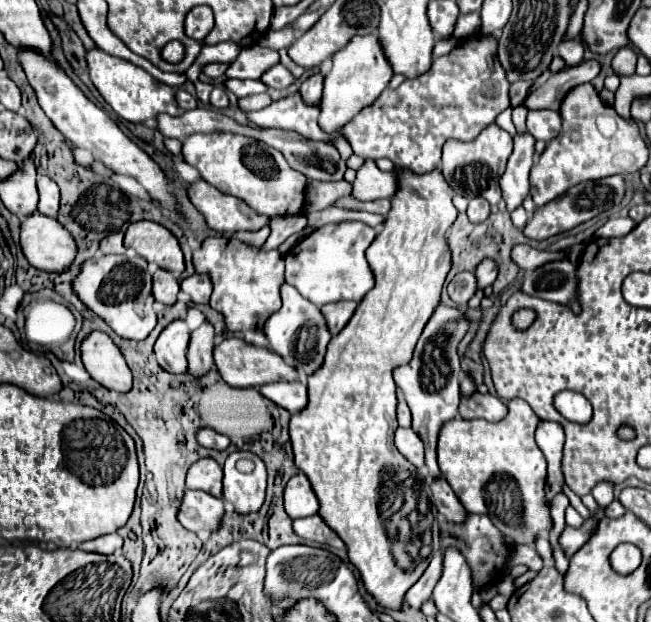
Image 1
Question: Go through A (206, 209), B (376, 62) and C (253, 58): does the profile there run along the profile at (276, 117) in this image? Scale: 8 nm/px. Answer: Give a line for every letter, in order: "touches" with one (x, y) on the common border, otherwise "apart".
A: apart
B: touches (320, 126)
C: apart

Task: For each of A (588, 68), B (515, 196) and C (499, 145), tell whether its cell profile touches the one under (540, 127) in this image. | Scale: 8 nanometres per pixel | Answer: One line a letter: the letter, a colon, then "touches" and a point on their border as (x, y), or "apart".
A: touches (544, 108)
B: touches (531, 135)
C: apart

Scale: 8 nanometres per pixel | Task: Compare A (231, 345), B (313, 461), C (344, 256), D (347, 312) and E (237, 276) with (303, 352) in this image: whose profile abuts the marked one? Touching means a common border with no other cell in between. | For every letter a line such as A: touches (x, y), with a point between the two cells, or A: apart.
A: touches (287, 361)
B: touches (323, 358)
C: touches (302, 295)
D: touches (326, 321)
E: touches (275, 310)

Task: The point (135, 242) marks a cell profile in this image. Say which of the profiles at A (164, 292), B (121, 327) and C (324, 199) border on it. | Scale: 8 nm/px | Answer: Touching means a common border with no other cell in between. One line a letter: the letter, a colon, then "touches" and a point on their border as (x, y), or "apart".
A: touches (169, 271)
B: touches (140, 255)
C: apart

